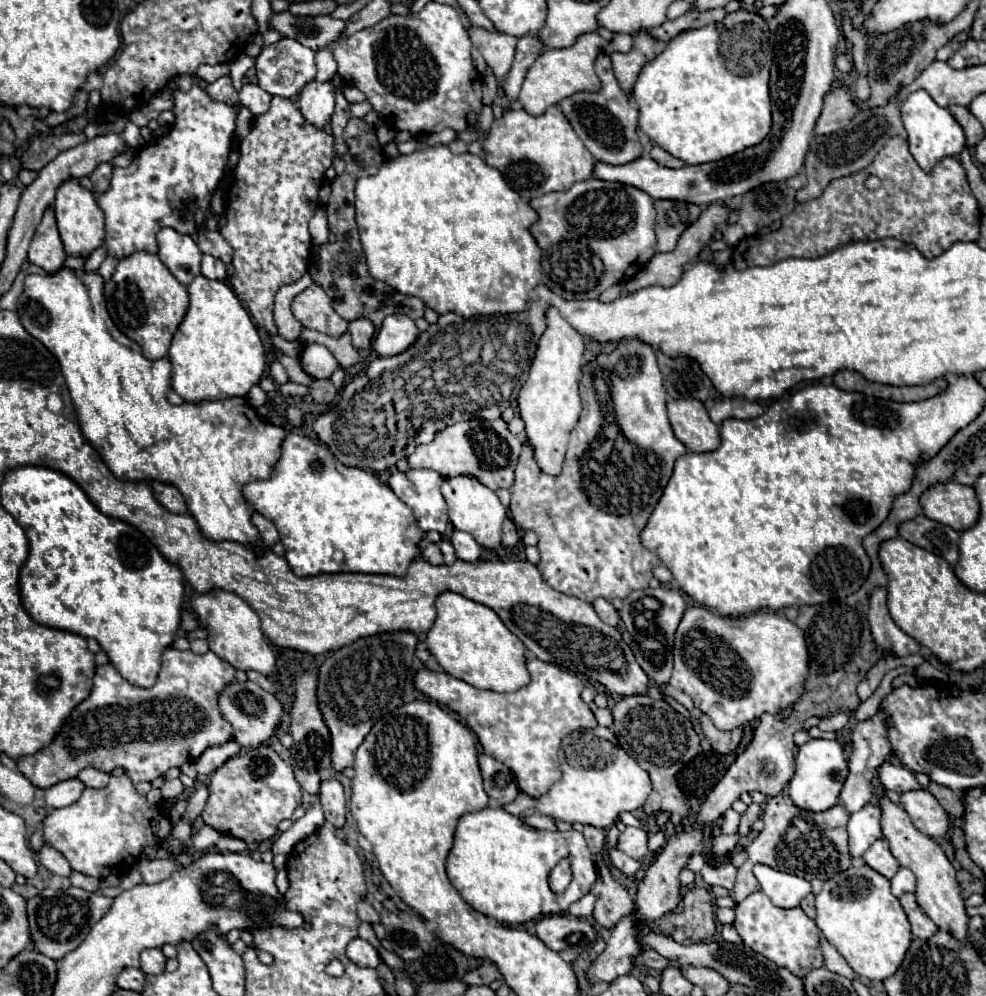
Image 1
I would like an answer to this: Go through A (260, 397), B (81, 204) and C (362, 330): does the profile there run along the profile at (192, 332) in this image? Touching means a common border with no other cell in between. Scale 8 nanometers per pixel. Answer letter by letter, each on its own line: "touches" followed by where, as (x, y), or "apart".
A: touches (250, 388)
B: apart
C: apart

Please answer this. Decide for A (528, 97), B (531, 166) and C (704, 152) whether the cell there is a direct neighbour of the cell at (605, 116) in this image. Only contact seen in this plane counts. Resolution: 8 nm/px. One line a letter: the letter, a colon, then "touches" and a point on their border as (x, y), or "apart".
A: touches (587, 90)
B: touches (575, 132)
C: touches (637, 107)

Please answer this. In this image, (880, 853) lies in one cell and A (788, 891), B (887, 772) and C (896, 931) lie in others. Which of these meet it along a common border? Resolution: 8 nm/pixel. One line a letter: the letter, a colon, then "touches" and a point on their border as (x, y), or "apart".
A: apart
B: apart
C: touches (875, 870)

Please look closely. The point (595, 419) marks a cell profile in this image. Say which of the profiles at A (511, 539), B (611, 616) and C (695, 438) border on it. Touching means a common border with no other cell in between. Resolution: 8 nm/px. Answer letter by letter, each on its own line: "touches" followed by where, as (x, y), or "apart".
A: touches (515, 524)
B: touches (601, 597)
C: touches (671, 426)

